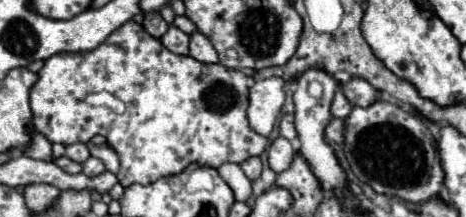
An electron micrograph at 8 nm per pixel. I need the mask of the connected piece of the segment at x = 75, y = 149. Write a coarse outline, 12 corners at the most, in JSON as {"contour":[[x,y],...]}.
{"contour":[[85,143],[67,145],[65,155],[85,163],[91,155]]}

